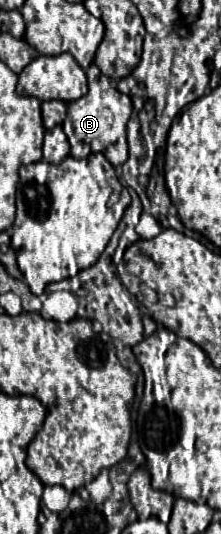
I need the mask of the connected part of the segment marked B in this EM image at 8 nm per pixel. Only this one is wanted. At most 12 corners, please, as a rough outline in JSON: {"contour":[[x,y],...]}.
{"contour":[[99,67],[62,123],[77,159],[127,161],[133,105]]}

